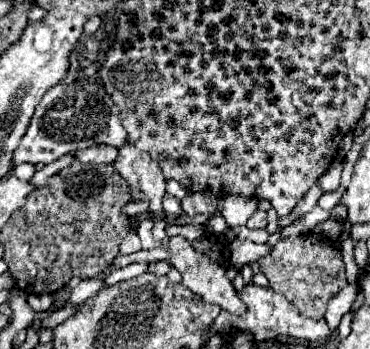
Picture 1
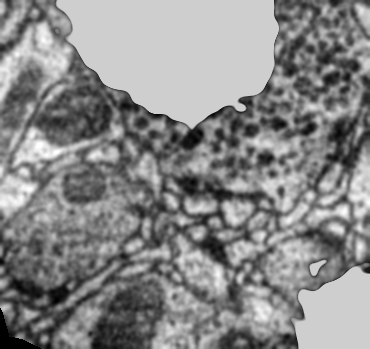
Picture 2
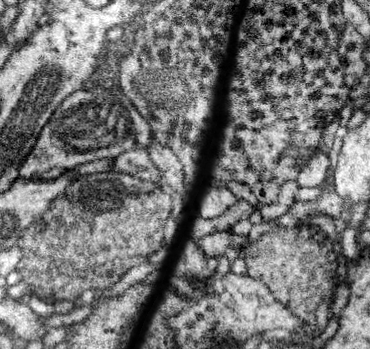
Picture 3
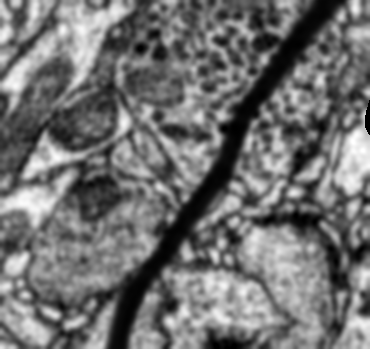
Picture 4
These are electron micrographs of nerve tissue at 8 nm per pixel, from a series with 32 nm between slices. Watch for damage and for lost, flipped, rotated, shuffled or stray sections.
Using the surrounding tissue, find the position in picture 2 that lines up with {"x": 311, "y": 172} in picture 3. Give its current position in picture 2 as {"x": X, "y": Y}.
{"x": 328, "y": 180}

